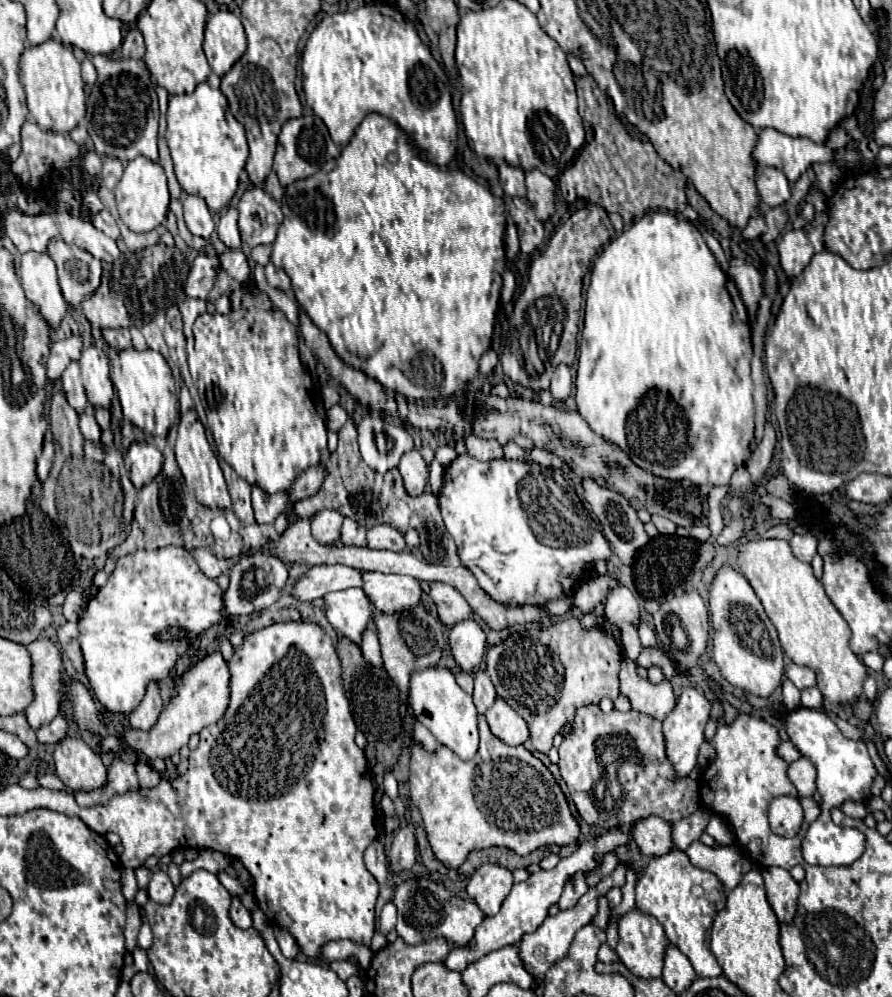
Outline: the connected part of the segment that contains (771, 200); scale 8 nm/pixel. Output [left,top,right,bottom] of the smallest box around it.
[756,166,790,208]

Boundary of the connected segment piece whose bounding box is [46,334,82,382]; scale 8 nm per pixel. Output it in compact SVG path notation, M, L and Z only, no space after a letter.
M70 336L66 340L58 340L50 348L50 358L46 364L46 378L48 382L56 382L66 366L70 364L72 358L80 358L82 352L82 338L80 336Z

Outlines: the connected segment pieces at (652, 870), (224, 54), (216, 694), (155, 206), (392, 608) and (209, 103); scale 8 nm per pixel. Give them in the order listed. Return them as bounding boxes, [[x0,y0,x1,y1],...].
[[636,850,726,978],[203,10,246,76],[96,652,230,760],[114,156,170,232],[364,572,422,614],[166,82,248,212]]

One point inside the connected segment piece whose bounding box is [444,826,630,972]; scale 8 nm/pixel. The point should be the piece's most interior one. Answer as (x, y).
(526, 906)

